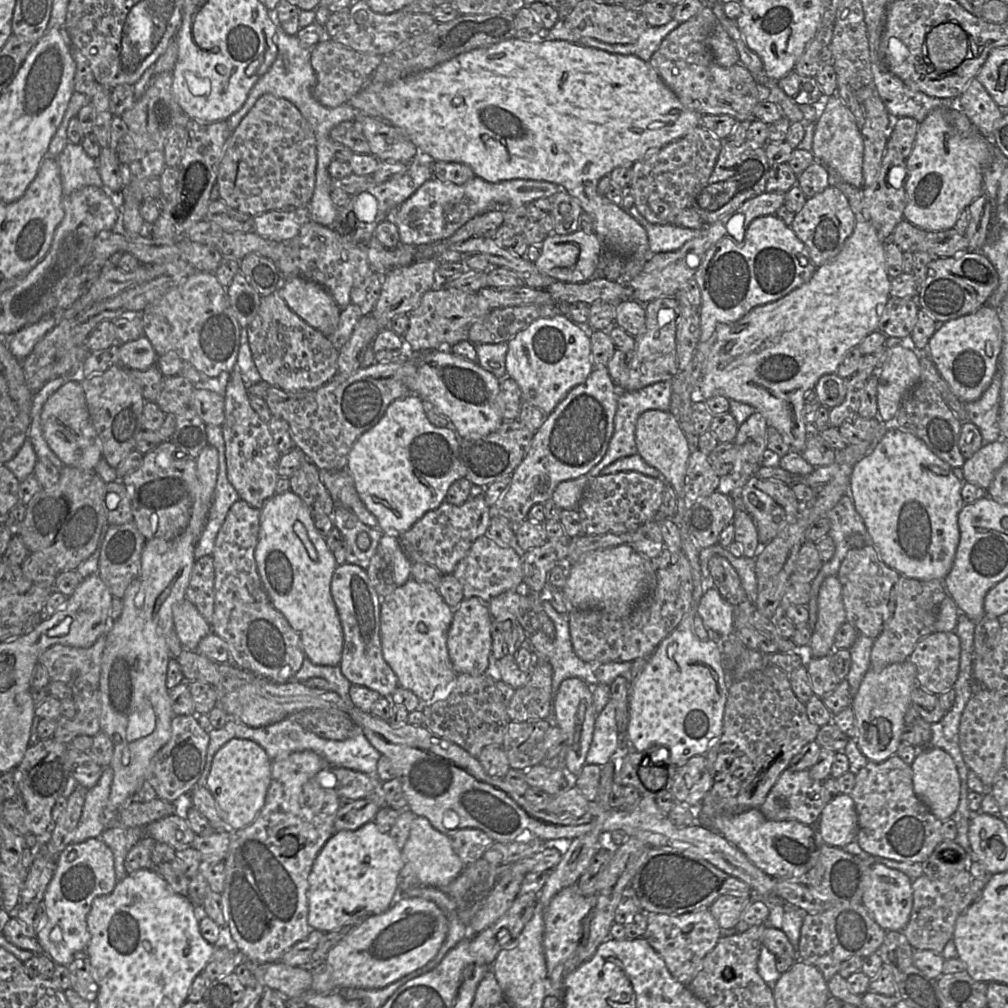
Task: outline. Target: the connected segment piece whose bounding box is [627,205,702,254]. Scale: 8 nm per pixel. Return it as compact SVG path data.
M633 205L627 211L646 230L648 238L648 250L651 254L675 251L681 248L687 241L700 234L702 229L690 229L674 224L654 224L641 215L637 207Z

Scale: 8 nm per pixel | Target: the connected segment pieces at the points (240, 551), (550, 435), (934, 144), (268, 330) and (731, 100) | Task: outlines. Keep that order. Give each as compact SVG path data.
M241 498L235 501L217 534L211 555L215 573L211 630L226 642L230 662L235 666L285 683L293 680L306 656L299 634L274 607L264 589L255 561L259 528L260 509Z
M607 366L592 370L588 378L580 385L571 389L555 409L545 417L544 423L534 433L529 450L511 475L508 490L500 499L493 514L507 518L512 525L520 525L527 520L531 507L549 501L556 487L563 481L574 480L587 475L606 454L614 431L614 417L617 411L620 392L614 385Z
M936 108L919 123L916 138L910 155L905 160L906 206L903 212L905 220L926 231L952 229L961 212L973 200L984 193L984 176L992 163L993 142L975 129L972 133L962 133L950 120L949 111L959 108Z
M278 290L261 296L259 310L246 330L254 364L262 381L270 386L292 392L312 390L338 373L339 350L326 335L294 313Z
M704 5L697 15L681 23L662 40L649 64L685 108L701 115L726 114L738 122L751 122L755 119L753 109L760 101L757 80L740 62L731 67L717 64L709 46L709 37L717 24L711 5Z

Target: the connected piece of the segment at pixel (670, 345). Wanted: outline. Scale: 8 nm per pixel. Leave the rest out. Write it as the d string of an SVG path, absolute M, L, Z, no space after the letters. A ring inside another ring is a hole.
M663 296L644 305L646 321L643 331L635 337L635 347L624 391L635 391L649 385L671 381L678 373L676 334L679 306L674 296Z

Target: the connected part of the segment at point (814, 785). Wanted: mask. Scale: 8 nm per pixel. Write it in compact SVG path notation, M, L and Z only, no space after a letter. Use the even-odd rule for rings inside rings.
M786 768L778 777L759 809L769 820L796 820L805 825L811 825L819 819L826 804L822 781L811 778L809 770L794 771Z

